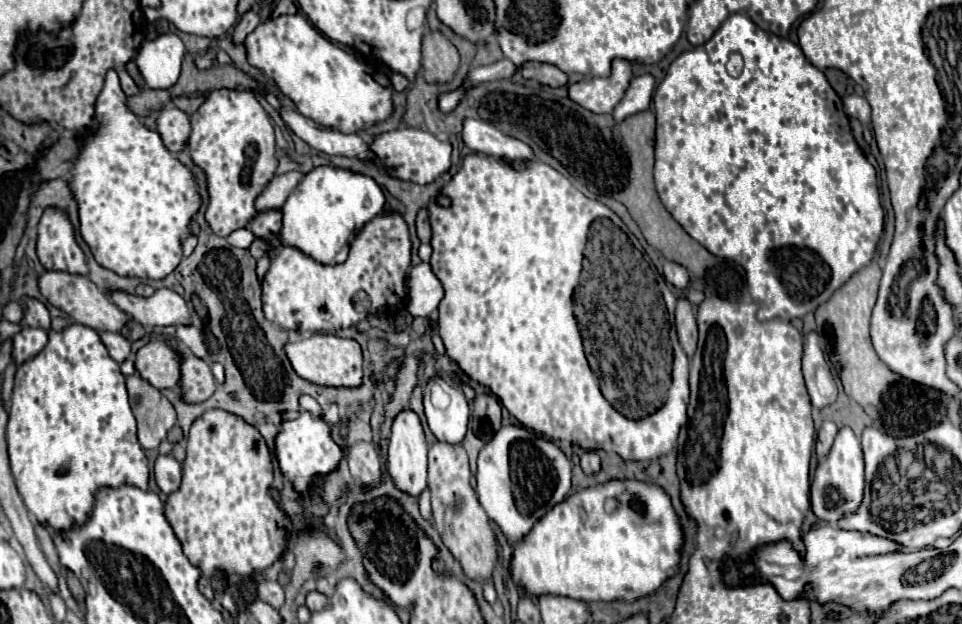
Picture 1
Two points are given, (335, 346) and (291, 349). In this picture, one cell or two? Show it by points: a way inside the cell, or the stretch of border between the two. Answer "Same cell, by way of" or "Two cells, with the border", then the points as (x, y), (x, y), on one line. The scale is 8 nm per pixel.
Same cell, by way of (330, 351)

